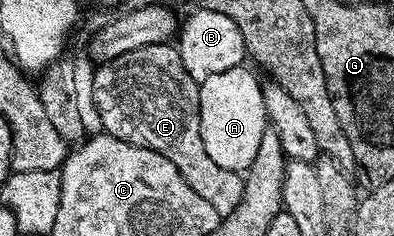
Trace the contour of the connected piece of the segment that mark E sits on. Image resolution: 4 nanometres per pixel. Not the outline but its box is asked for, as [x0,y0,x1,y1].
[94,42,244,216]

